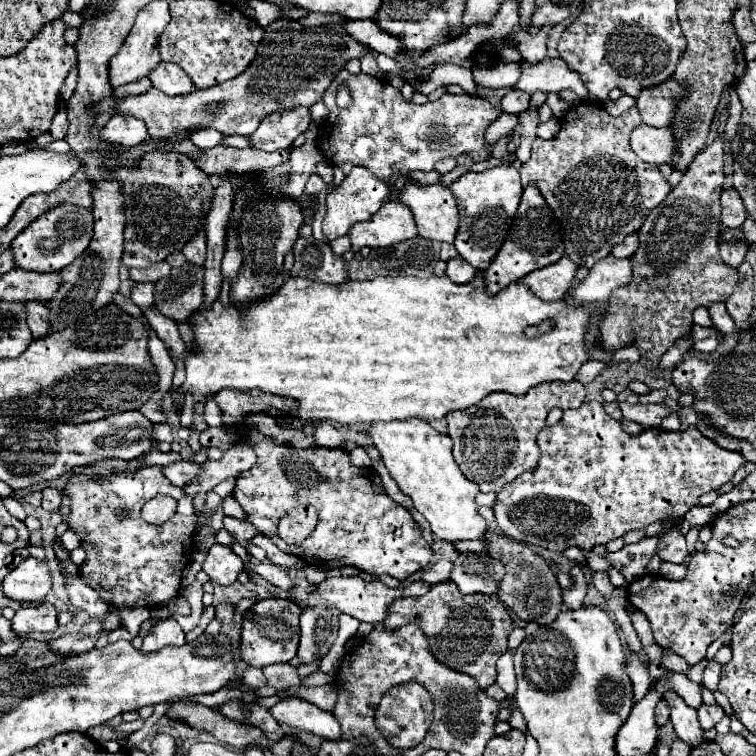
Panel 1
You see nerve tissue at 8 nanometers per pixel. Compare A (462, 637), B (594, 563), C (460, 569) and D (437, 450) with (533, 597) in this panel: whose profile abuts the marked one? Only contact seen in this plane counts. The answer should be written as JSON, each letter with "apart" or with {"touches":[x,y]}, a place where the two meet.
{"A":{"touches":[502,603]},"B":"apart","C":{"touches":[499,563]},"D":{"touches":[484,531]}}

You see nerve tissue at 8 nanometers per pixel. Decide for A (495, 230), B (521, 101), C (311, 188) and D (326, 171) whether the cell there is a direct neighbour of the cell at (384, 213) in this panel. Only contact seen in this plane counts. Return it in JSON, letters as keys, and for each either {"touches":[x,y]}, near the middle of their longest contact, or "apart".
{"A":"apart","B":"apart","C":"apart","D":"apart"}

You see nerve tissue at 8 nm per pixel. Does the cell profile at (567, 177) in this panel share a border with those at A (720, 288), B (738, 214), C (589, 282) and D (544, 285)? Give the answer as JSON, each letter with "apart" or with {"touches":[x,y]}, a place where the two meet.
{"A":{"touches":[652,210]},"B":"apart","C":{"touches":[599,260]},"D":{"touches":[572,260]}}

